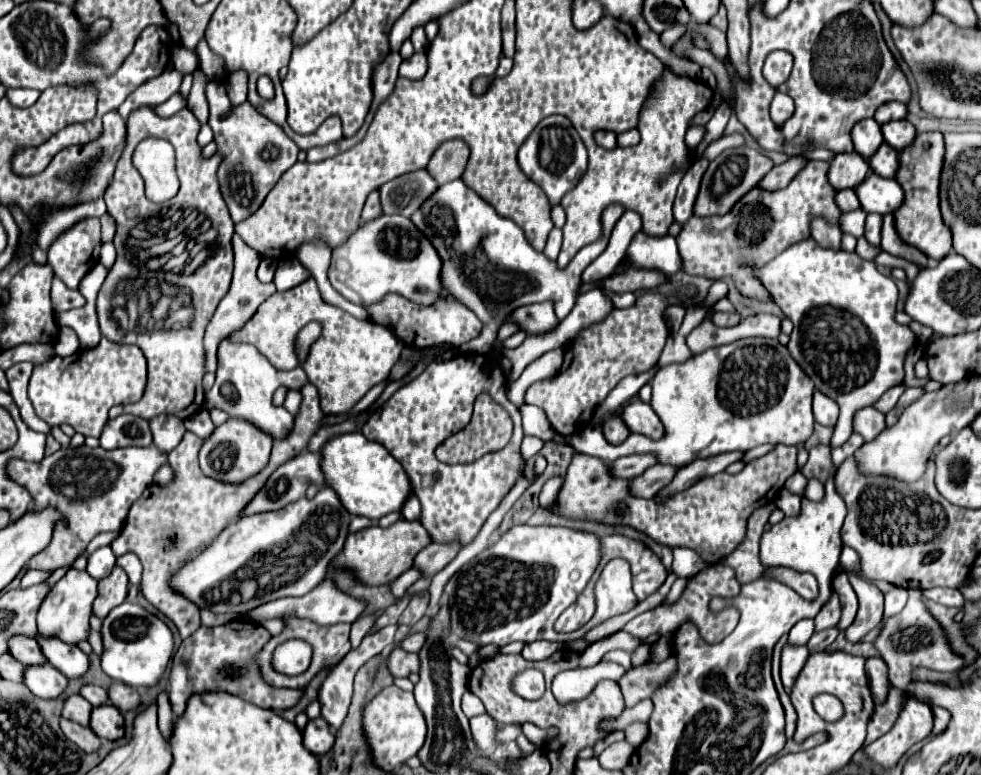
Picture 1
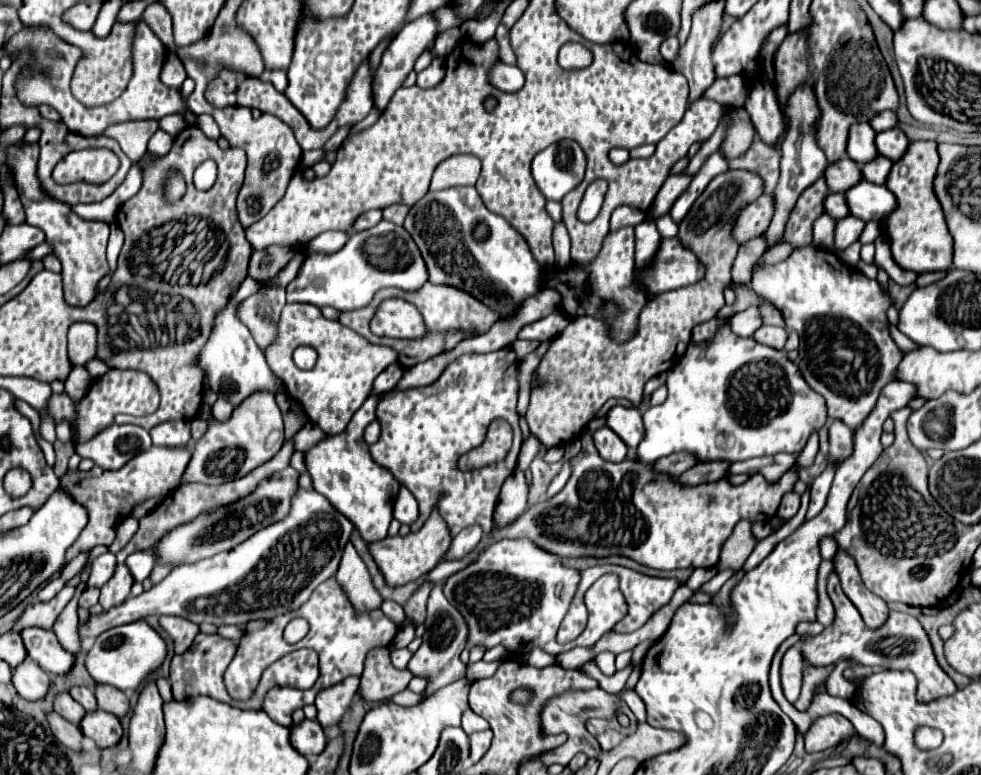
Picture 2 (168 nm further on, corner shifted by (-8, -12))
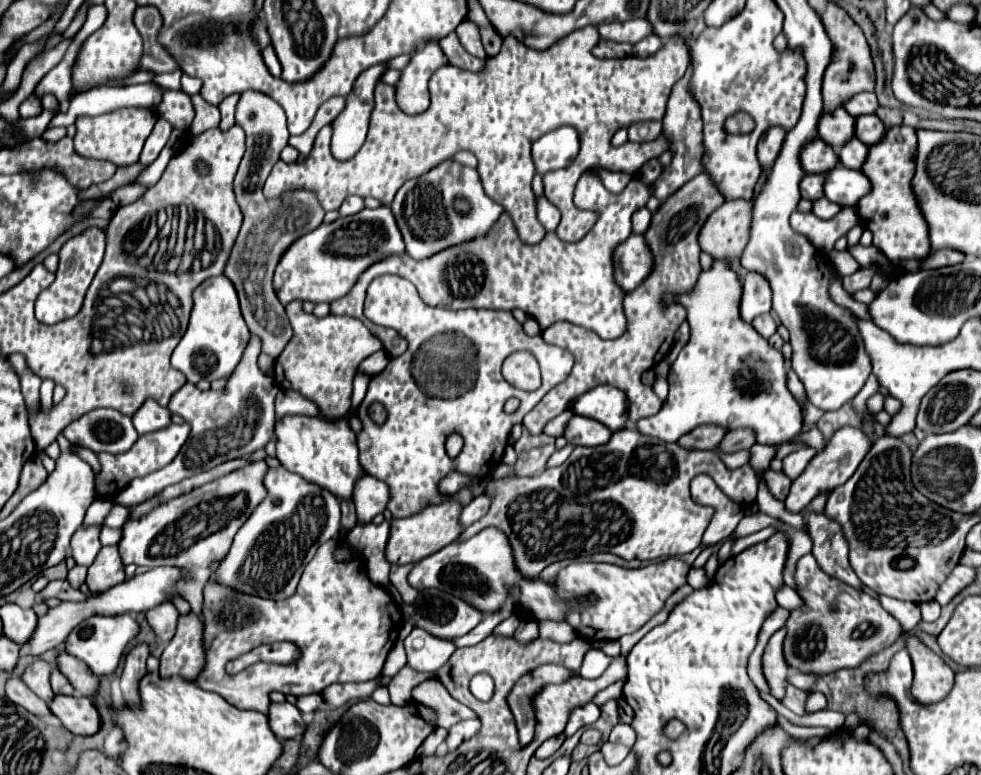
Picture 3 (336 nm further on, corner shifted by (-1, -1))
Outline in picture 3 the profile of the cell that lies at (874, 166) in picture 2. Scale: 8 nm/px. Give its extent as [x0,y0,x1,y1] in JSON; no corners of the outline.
[839,138,869,170]

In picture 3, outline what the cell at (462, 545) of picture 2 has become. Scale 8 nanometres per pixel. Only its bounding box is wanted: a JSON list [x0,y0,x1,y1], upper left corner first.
[459,494,489,528]

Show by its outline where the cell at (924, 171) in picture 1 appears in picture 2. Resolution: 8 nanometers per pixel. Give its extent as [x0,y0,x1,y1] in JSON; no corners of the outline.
[880,141,952,275]

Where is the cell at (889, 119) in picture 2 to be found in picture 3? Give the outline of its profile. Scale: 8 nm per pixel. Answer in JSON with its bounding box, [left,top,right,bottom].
[845,92,879,116]

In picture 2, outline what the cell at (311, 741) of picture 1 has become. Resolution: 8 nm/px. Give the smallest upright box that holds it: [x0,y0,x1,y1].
[290,719,326,759]

